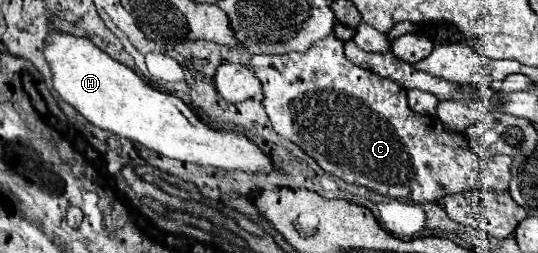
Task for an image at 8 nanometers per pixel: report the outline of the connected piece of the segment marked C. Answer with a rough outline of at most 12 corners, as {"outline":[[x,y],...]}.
{"outline":[[322,39],[252,55],[274,131],[326,173],[434,203],[508,191],[406,89]]}

